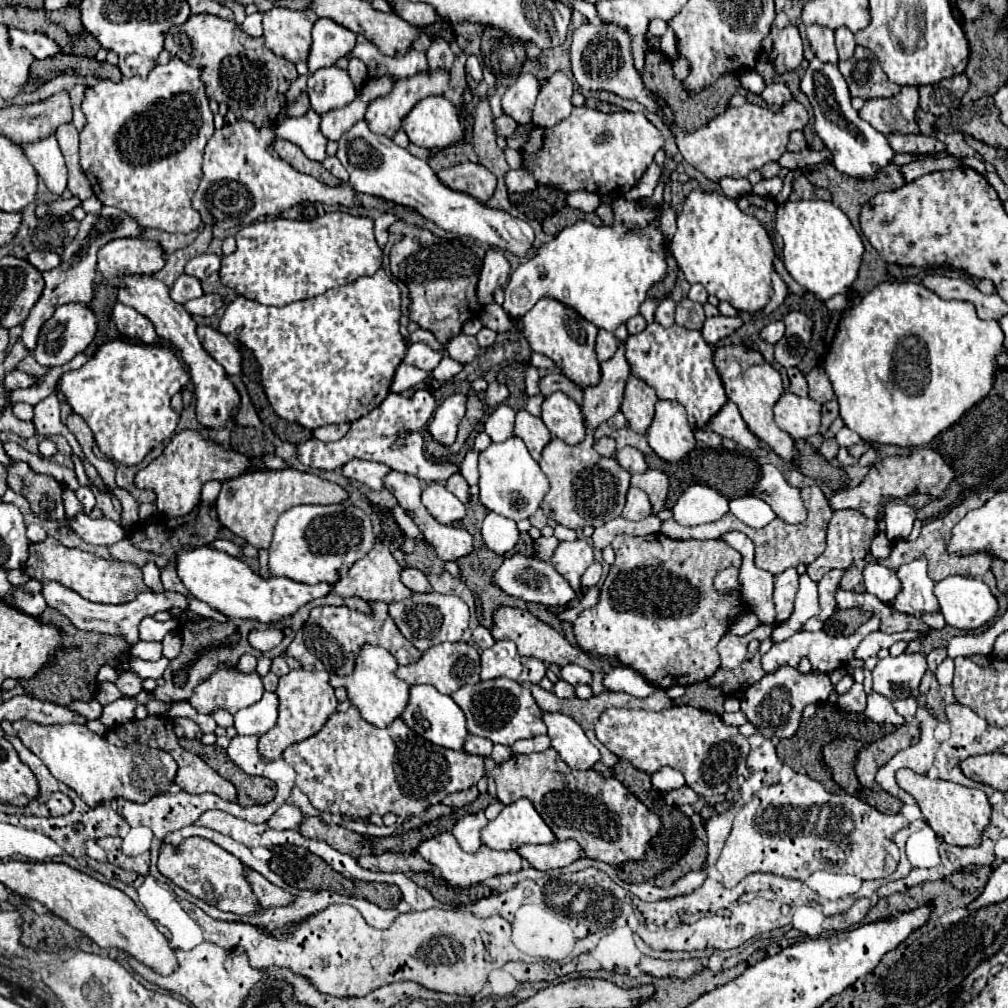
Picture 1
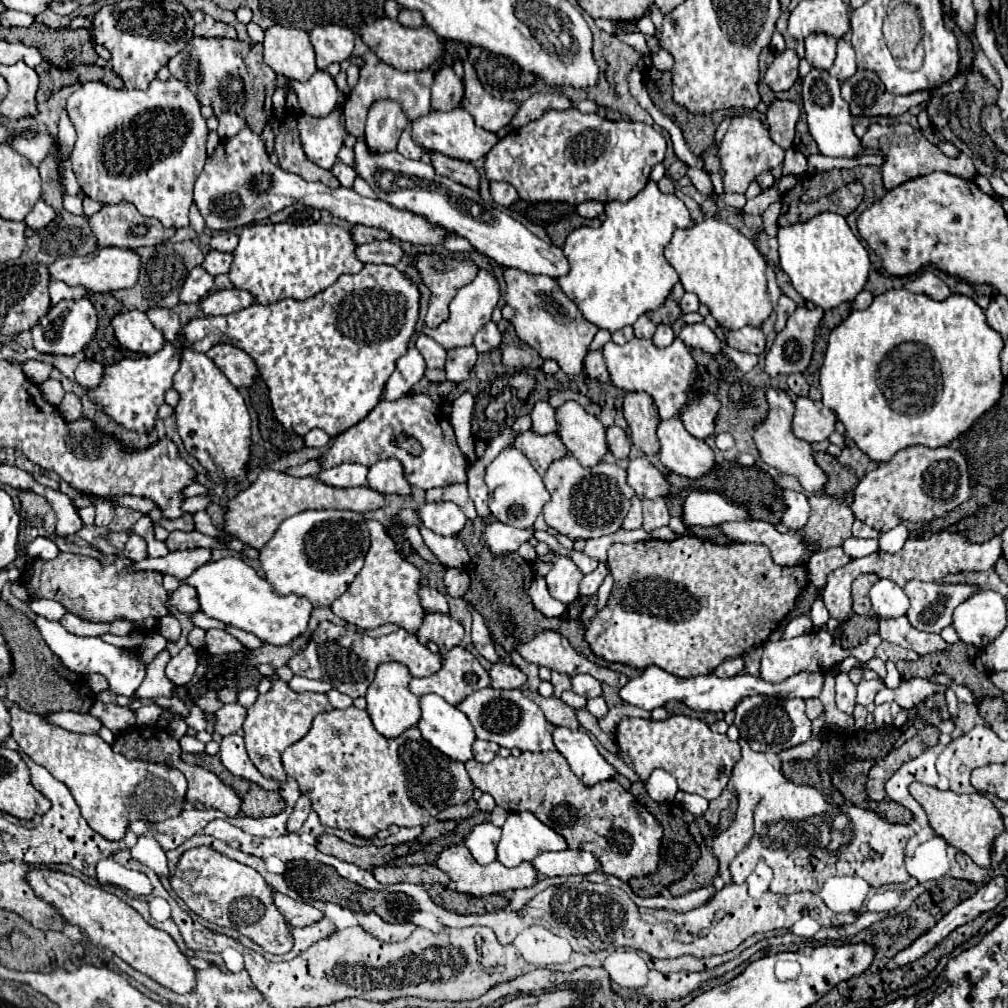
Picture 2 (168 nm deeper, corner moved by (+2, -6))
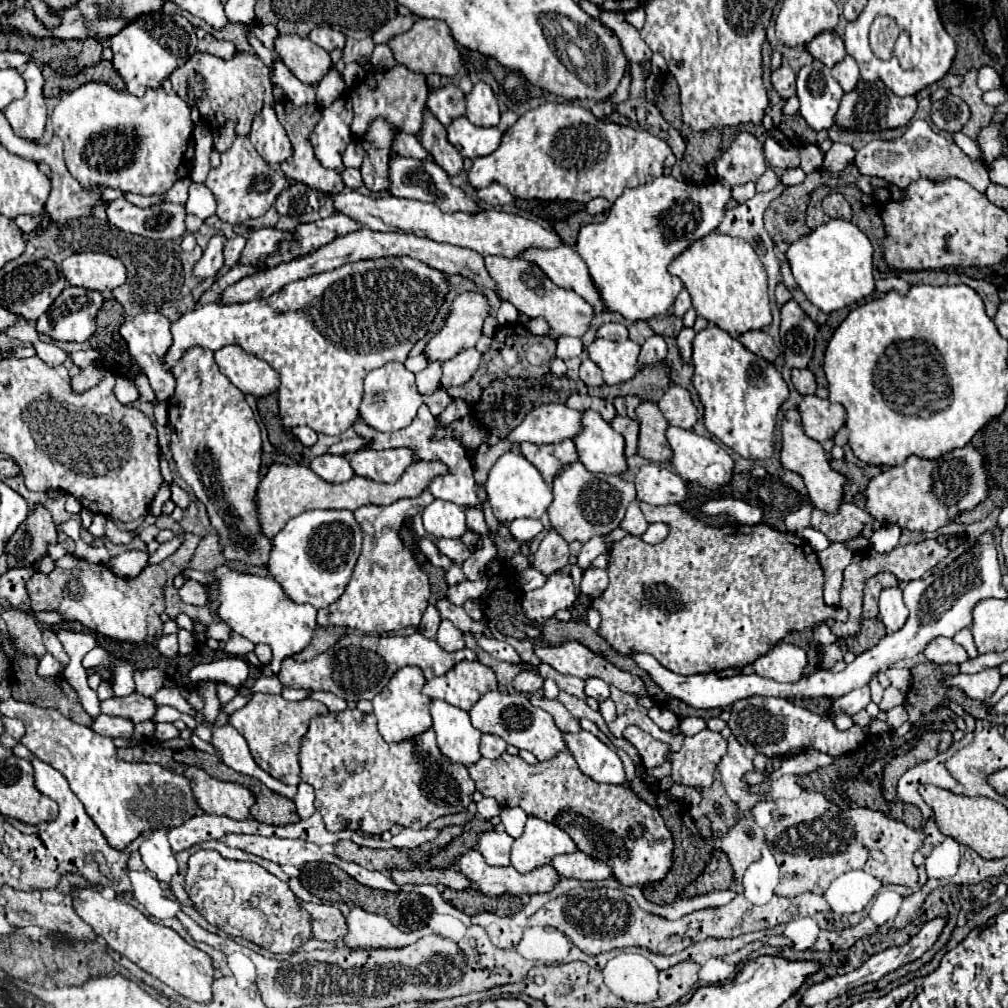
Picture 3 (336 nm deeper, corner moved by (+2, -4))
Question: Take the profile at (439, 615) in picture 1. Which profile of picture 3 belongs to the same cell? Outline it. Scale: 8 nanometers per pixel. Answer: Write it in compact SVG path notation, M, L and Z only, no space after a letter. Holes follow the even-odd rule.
M442 620L440 628L438 628L436 642L438 642L446 652L454 652L454 650L464 648L462 632L456 630L456 626L452 626L452 622L448 622L448 620Z

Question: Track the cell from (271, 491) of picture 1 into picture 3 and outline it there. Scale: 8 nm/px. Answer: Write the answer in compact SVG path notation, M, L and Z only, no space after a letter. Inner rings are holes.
M412 462L406 468L404 476L396 484L374 482L374 480L368 480L362 476L354 476L350 482L344 482L344 484L330 484L330 482L324 482L320 476L316 476L308 466L272 464L268 474L262 478L262 482L258 486L258 494L256 494L256 510L258 510L260 530L264 536L274 538L292 516L302 514L306 510L314 510L314 508L358 510L364 504L386 506L400 498L414 498L422 490L426 490L426 486L430 484L430 480L434 476L444 474L444 472L446 472L446 466L442 462Z

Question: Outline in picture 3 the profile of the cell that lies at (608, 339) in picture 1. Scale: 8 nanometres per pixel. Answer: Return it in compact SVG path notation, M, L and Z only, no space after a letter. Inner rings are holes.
M590 358L582 360L580 366L580 380L586 386L604 386L604 378L602 378L602 370L596 366L596 362L592 362Z

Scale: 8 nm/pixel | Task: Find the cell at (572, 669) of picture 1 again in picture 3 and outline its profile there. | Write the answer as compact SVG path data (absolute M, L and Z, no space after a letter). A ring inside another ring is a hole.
M586 678L584 682L586 682L586 686L584 686L584 692L586 692L586 696L592 696L592 698L596 698L598 702L604 702L604 700L610 696L608 684L606 684L604 680L600 680L600 678Z

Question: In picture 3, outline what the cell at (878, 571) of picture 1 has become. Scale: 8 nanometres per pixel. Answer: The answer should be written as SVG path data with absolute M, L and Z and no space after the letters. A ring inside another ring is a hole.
M900 586L884 588L878 598L878 608L880 608L878 618L882 620L882 624L886 626L888 632L896 632L904 626L904 622L908 618L908 608L904 606Z

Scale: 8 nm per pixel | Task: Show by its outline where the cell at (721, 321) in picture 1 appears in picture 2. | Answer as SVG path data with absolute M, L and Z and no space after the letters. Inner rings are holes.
M744 326L740 330L726 332L728 334L728 344L740 352L748 354L762 354L766 350L766 336L760 328L754 326Z

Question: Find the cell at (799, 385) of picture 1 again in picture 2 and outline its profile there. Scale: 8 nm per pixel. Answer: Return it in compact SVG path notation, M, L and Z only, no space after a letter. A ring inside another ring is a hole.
M792 374L792 376L788 376L788 386L790 386L790 390L792 390L796 396L808 396L810 386L808 386L808 382L806 382L806 378L804 378L802 374Z

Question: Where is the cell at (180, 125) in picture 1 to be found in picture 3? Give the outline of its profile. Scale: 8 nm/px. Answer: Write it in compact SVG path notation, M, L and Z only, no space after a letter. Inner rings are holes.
M88 82L80 88L76 88L74 92L68 92L62 96L62 100L58 102L58 106L52 112L52 124L54 124L54 132L62 138L64 142L64 158L66 158L66 166L70 170L70 174L84 186L84 190L94 190L94 188L116 188L122 192L134 192L134 194L142 194L142 196L162 196L166 194L178 180L184 180L190 176L192 172L192 164L194 164L194 122L190 120L190 106L176 94L176 92L166 92L164 88L156 88L156 90L148 90L142 98L130 94L130 92L118 92L106 84L100 82Z

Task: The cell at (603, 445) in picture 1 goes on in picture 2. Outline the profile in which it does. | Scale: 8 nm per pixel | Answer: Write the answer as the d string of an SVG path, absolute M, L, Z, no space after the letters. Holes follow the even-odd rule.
M608 426L606 428L608 432L608 446L610 446L610 452L616 456L616 458L628 458L630 454L630 438L626 436L626 432L618 426Z

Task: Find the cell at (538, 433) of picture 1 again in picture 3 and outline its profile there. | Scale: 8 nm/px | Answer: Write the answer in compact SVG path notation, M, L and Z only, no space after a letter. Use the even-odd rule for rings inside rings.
M564 440L560 444L546 444L546 446L522 442L520 452L540 470L546 484L552 484L552 478L560 472L560 468L578 460L578 452L572 440Z

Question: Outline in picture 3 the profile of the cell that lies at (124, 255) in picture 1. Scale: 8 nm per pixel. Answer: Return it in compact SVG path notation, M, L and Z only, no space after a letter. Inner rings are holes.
M104 252L72 254L62 262L62 274L72 286L112 292L126 282L126 266Z

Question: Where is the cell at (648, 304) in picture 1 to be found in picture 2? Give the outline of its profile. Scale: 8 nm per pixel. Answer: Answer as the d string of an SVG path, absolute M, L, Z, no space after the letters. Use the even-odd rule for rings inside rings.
M640 316L634 322L632 328L634 328L634 336L636 338L652 338L654 336L654 330L656 330L656 324L648 316Z

